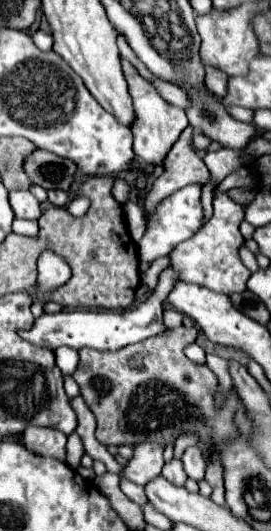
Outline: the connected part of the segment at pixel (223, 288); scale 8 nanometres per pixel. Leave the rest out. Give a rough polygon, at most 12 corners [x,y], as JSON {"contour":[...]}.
{"contour":[[217,193],[213,221],[171,253],[181,281],[225,295],[251,273],[237,255],[243,207]]}

